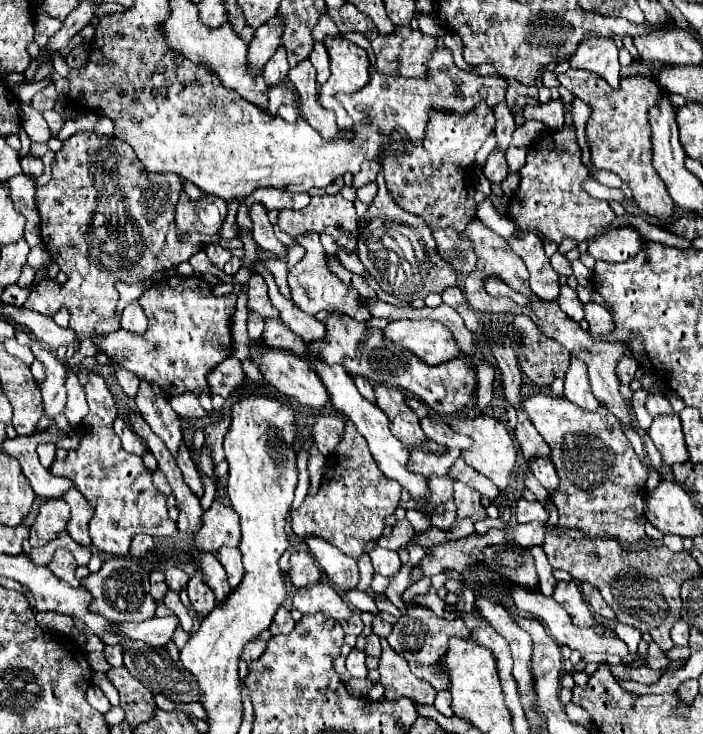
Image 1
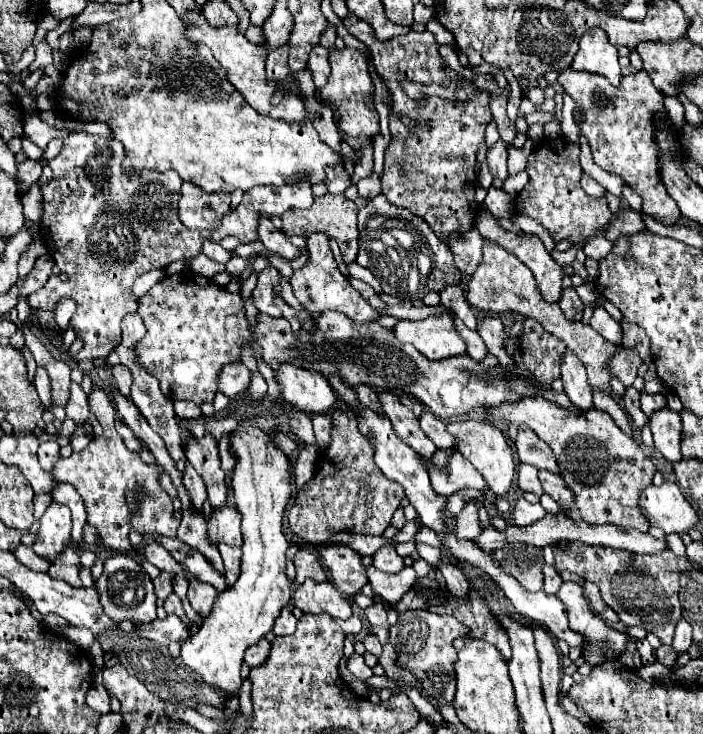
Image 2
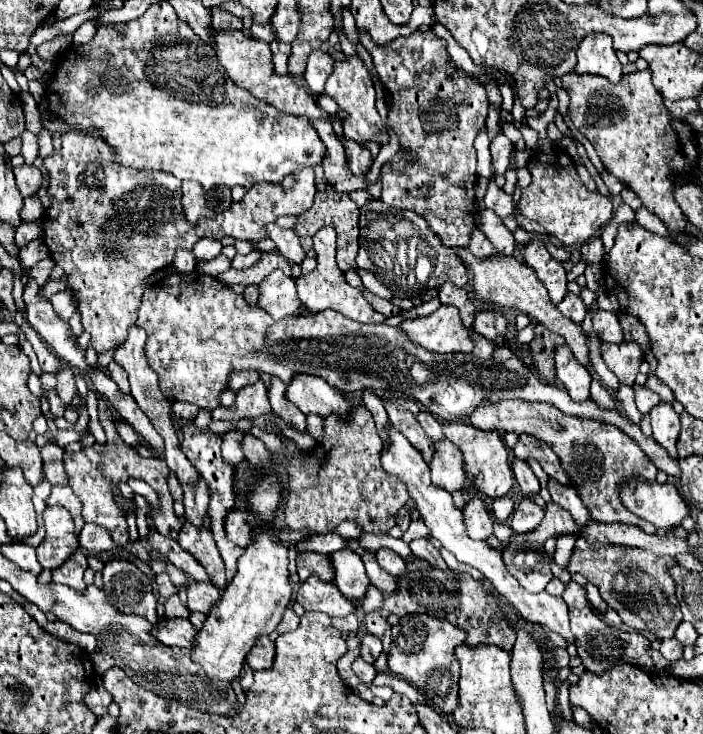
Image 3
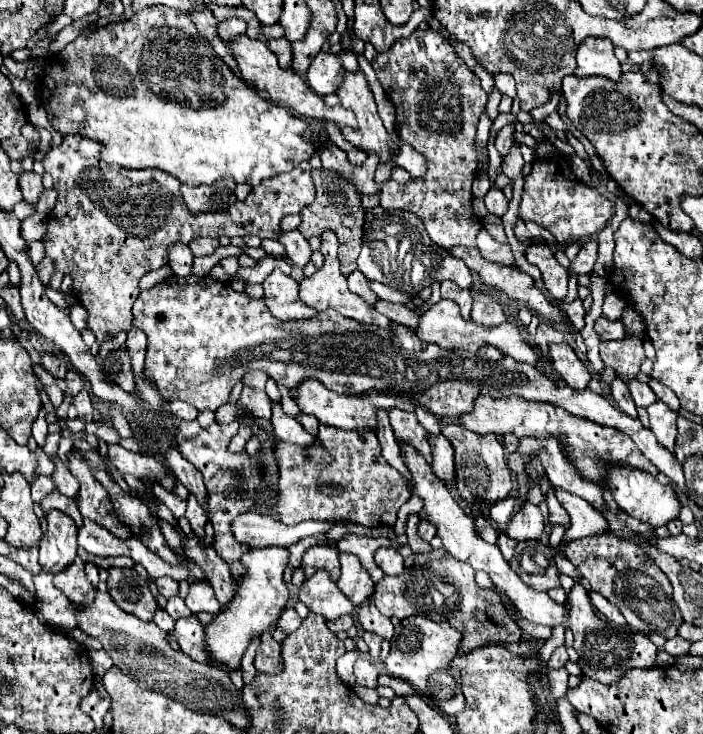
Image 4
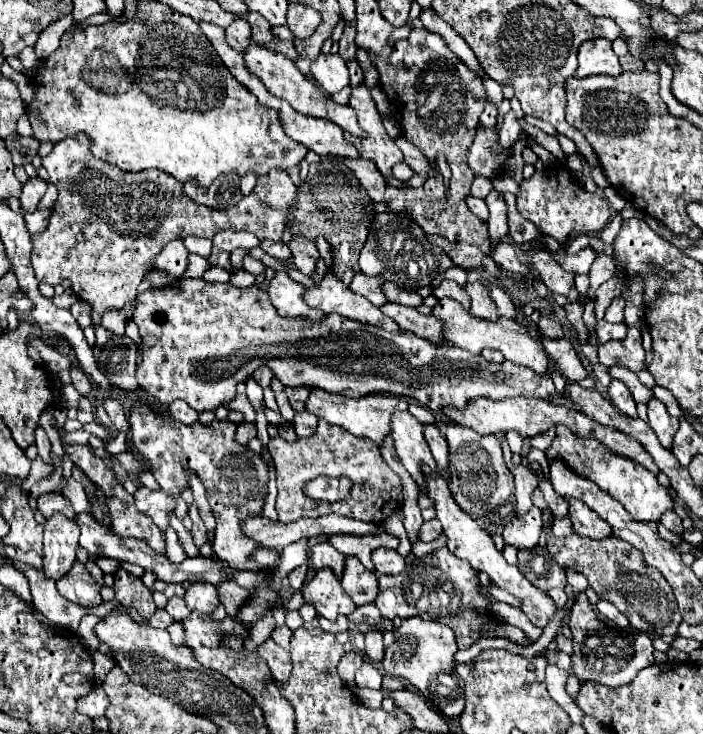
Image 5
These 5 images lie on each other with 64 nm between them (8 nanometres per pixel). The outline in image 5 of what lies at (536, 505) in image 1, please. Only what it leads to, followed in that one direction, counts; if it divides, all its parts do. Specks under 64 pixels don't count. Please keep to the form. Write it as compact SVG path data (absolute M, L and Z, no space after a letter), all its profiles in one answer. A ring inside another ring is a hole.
M532 506L524 516L514 516L510 522L506 522L506 528L502 532L504 540L516 548L534 548L538 544L542 530L542 512Z

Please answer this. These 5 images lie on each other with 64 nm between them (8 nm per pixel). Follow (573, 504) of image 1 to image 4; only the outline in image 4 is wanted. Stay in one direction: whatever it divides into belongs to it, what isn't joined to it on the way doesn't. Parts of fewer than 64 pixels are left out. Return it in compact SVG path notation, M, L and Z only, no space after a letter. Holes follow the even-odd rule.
M482 394L476 404L474 410L462 418L462 426L472 430L472 432L480 432L480 434L516 434L518 438L522 436L534 436L534 438L548 438L554 436L562 448L562 452L568 458L568 464L574 466L574 470L584 476L584 480L594 482L596 486L602 488L602 498L604 504L608 506L608 510L612 514L620 514L622 508L616 504L610 488L606 486L606 466L630 466L630 468L638 468L644 472L650 472L652 476L658 474L656 466L636 448L636 444L632 444L632 440L628 440L628 436L624 436L624 432L616 430L616 428L608 428L578 416L572 416L568 412L564 412L562 408L554 406L554 404L546 404L546 402L528 402L524 398L492 398Z

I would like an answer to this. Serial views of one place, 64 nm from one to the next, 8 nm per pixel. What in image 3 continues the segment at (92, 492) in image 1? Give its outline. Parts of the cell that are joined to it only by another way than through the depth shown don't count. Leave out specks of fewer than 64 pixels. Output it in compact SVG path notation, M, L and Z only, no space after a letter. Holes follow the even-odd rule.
M98 398L98 416L100 416L100 424L106 428L106 436L108 436L106 444L94 444L76 454L64 456L64 470L68 474L68 484L84 504L82 518L86 522L94 522L94 524L106 528L110 532L112 540L116 542L116 546L126 546L128 544L128 524L126 524L126 516L122 512L122 508L114 500L114 490L120 488L122 482L128 482L130 478L138 478L138 480L144 480L146 484L150 484L160 496L160 508L150 510L154 530L158 530L164 536L176 538L176 532L180 530L182 524L180 524L180 518L174 514L174 508L172 508L174 500L172 500L172 496L168 492L168 484L166 484L166 476L170 474L170 468L160 458L142 458L134 448L128 448L128 444L124 444L120 440L120 436L116 432L114 418L112 418L112 410L104 398Z

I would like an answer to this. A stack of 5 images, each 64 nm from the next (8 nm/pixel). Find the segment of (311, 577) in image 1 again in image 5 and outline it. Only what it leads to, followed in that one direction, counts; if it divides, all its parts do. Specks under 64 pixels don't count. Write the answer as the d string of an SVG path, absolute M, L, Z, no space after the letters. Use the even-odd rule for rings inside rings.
M324 542L324 544L312 546L310 560L314 564L314 570L320 570L320 568L328 566L328 568L332 568L332 572L336 576L342 576L342 570L344 570L344 554L340 554L332 544Z

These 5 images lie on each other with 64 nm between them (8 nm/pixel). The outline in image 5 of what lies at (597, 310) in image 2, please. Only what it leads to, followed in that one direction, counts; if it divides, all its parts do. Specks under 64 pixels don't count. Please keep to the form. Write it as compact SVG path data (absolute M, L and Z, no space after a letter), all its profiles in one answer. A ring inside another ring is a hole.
M606 320L596 322L596 336L600 342L608 342L608 340L624 340L626 336L626 324L618 322L618 324L610 324Z

